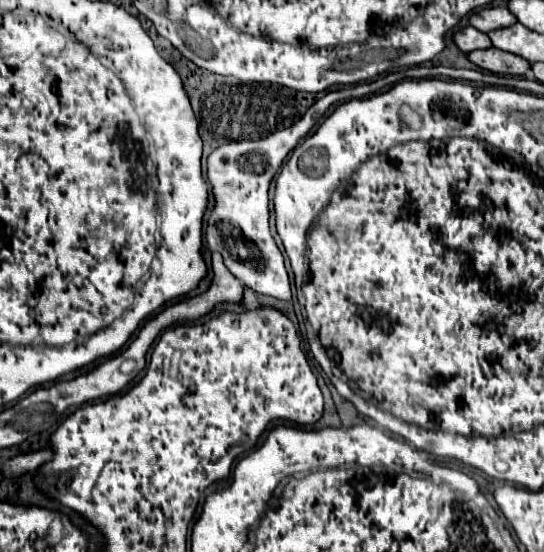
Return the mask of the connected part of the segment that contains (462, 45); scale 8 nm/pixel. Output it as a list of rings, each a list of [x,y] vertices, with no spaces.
[[[465,26],[461,30],[457,30],[453,34],[453,42],[457,44],[457,48],[461,52],[473,52],[473,50],[479,50],[479,48],[489,48],[491,46],[491,40],[487,38],[485,32],[479,32],[471,26]]]

